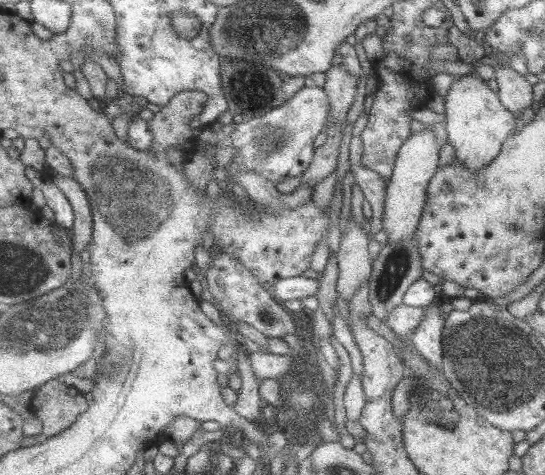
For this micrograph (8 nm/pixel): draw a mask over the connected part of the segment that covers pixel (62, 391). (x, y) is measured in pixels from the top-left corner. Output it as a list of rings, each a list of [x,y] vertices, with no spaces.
[[[59,380],[45,384],[34,392],[31,409],[45,423],[44,433],[37,436],[35,444],[43,444],[51,437],[68,431],[83,413],[89,411],[91,399],[79,388],[61,384]]]

